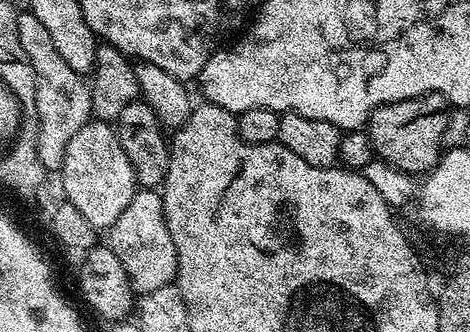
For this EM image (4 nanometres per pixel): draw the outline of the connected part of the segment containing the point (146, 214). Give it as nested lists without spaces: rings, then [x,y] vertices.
[[[135,190],[132,201],[128,201],[128,209],[120,213],[114,226],[109,228],[108,235],[108,246],[120,259],[120,265],[128,273],[135,292],[146,295],[175,282],[178,274],[176,245],[172,245],[172,233],[168,233],[162,197],[157,190]]]

